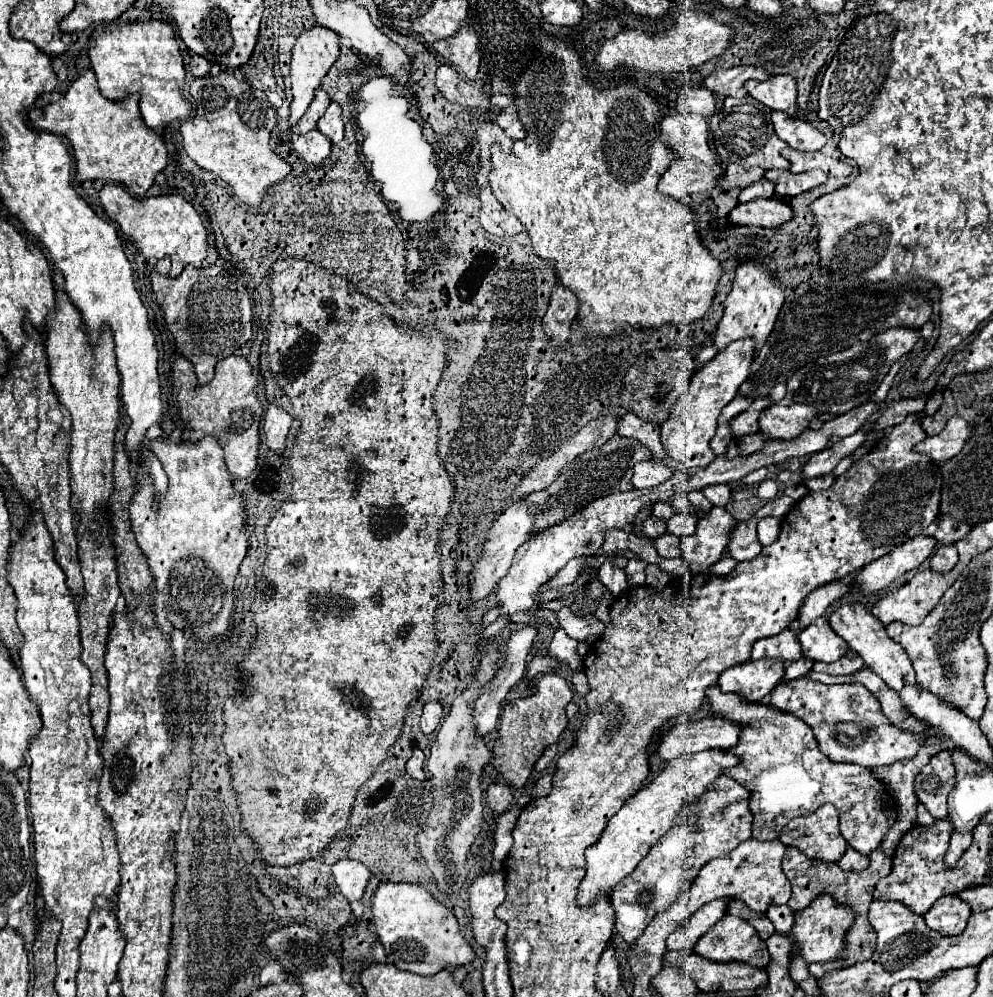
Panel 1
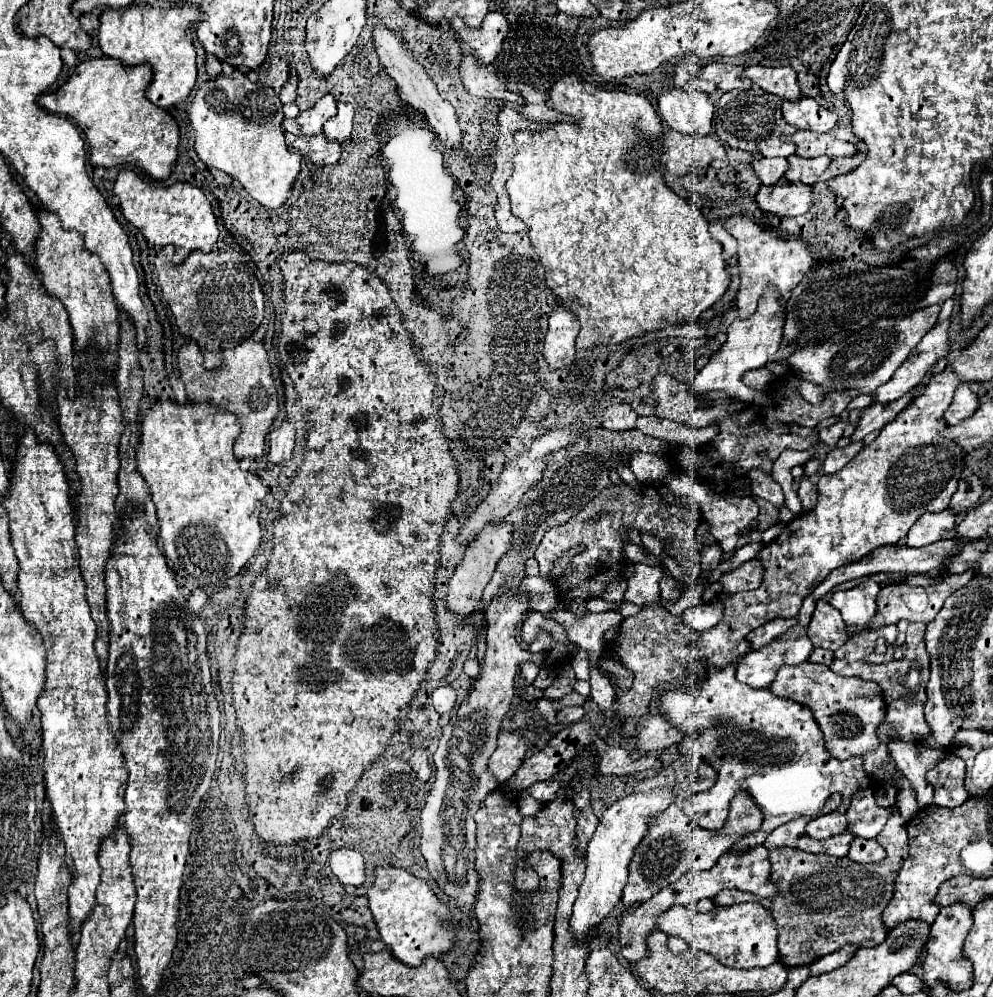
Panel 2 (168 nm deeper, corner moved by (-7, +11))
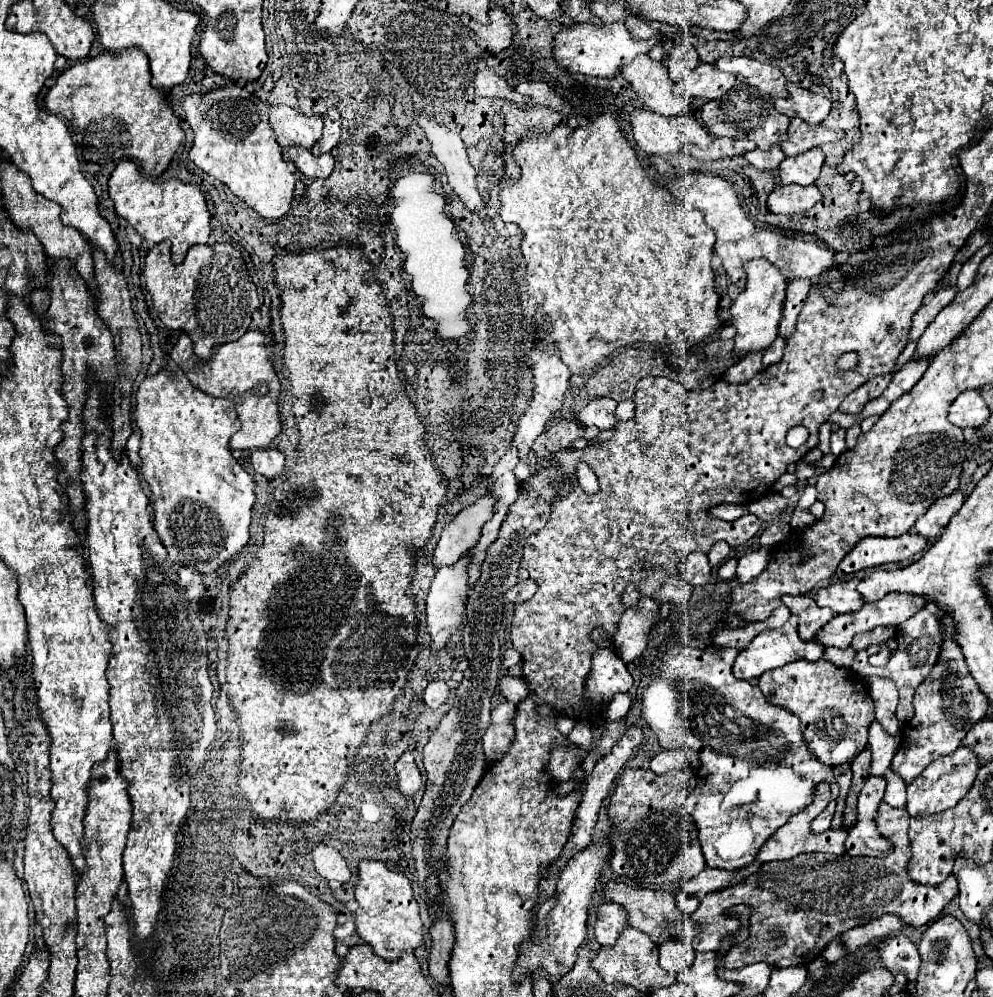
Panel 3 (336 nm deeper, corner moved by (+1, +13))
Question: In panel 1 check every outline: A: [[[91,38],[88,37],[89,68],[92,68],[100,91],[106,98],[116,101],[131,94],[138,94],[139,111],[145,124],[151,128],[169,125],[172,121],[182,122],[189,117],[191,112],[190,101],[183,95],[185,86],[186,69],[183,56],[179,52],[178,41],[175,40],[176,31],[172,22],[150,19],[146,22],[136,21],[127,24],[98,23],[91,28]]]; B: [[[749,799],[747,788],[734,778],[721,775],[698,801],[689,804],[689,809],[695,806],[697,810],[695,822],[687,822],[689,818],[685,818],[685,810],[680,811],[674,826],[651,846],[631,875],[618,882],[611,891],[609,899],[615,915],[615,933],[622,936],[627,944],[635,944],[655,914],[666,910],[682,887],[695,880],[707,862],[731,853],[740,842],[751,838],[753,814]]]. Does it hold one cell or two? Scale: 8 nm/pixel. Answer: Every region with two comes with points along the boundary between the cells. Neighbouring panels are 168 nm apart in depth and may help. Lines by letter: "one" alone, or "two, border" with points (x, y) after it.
A: one
B: one

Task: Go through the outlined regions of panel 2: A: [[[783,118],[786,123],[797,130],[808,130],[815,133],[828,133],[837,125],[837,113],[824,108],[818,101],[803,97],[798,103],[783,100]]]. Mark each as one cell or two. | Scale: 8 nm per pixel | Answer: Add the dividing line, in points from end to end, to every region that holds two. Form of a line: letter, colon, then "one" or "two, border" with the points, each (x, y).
A: one

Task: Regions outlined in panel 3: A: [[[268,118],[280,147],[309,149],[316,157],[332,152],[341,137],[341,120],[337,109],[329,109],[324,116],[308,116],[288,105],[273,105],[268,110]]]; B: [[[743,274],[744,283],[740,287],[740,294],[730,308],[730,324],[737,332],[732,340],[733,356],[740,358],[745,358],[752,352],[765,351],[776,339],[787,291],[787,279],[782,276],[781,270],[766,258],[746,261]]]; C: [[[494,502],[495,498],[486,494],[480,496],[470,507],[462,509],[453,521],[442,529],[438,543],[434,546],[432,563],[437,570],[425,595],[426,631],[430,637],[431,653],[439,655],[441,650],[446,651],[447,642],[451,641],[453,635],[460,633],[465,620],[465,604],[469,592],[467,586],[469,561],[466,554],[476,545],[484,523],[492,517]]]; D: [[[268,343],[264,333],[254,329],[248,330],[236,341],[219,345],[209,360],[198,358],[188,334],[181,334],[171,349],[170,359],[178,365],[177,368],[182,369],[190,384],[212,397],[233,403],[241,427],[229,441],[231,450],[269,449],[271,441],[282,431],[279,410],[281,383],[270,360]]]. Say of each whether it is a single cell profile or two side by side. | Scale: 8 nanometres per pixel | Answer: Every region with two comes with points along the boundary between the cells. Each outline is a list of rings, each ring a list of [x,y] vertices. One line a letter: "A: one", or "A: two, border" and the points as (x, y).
A: two, border (323, 116), (321, 134), (311, 146), (311, 150)
B: one
C: two, border (465, 555), (461, 556), (453, 564), (440, 566), (437, 569)
D: one

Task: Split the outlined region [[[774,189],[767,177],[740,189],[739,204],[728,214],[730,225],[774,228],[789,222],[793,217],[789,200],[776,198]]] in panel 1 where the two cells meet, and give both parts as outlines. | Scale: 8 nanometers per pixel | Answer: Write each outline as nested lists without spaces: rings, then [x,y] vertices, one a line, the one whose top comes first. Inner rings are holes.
[[[767,177],[756,180],[747,187],[740,189],[739,203],[753,201],[754,198],[771,198],[774,197],[775,184],[769,181]]]
[[[771,197],[754,198],[739,203],[728,214],[728,222],[734,226],[774,228],[786,224],[793,217],[789,200]]]

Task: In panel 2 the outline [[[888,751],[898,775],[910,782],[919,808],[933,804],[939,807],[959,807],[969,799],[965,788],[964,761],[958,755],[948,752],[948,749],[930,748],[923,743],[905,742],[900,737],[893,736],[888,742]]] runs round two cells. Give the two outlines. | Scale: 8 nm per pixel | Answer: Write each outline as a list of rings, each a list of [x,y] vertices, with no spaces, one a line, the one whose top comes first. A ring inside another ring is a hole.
[[[893,736],[888,742],[888,751],[898,775],[910,782],[918,807],[933,805],[935,791],[929,785],[926,775],[947,757],[948,749],[930,748],[923,743],[905,742]]]
[[[948,752],[947,757],[942,759],[941,763],[938,763],[936,767],[927,773],[926,779],[930,786],[934,788],[935,797],[934,804],[939,807],[959,807],[962,803],[969,799],[969,794],[965,788],[965,764],[963,759],[958,755]]]

